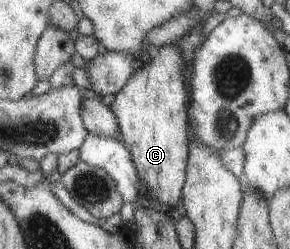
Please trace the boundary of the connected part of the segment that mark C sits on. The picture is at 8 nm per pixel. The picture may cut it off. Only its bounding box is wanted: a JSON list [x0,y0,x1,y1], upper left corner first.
[108,42,188,209]

